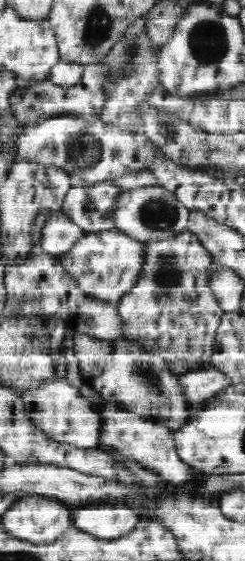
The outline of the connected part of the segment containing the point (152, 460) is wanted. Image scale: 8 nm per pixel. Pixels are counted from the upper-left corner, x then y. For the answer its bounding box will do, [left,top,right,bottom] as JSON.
[101,405,200,486]

